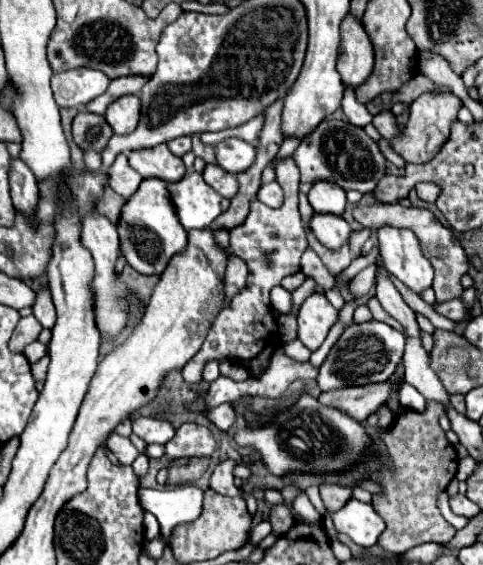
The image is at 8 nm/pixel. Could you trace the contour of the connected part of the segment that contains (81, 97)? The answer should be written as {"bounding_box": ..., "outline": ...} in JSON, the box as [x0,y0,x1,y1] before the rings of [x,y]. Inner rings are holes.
{"bounding_box":[52,68,110,108],"outline":[[[74,68],[52,76],[52,90],[60,108],[82,108],[104,94],[110,78],[94,68]]]}

